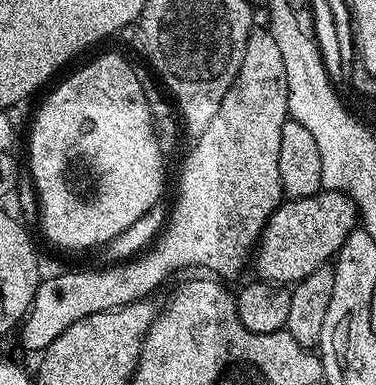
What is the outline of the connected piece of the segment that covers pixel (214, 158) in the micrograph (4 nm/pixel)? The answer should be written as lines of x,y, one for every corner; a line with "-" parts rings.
254,29
247,37
247,51
243,53
243,65
239,69
239,73
235,77
235,81
231,85
231,89
227,89
227,97
223,97
223,105
219,105
219,113
215,113
215,117
211,120
211,125
207,125
207,129
203,129
203,133
196,136
193,148
189,151
189,156
185,159
185,164
181,167
181,180
177,183
177,200
174,201
173,207
168,212
165,220
165,227
157,236
155,242
146,247
140,255
133,256
125,262
118,262
116,265
101,265
98,271
65,271
62,275
53,275
42,278
41,284
37,286
37,292
33,298
33,304
29,307
29,313
21,321
19,332
21,331
21,343
29,351
40,353
49,348
51,341
55,341
55,337
59,337
59,333
63,333
63,329
67,329
71,325
75,325
75,321
79,321
83,317
87,317
91,313
103,313
107,309
115,309
122,307
128,303
136,303
138,299
152,296
153,290
160,283
165,283
172,277
176,271
181,271
184,267
202,267
202,272
216,273
221,275
237,275
245,267
245,262
250,262
251,252
256,248
257,241
261,237
261,231
265,227
265,222
271,217
273,210
279,206
283,199
281,190
281,182
279,181
279,133
283,129
285,120
288,116
287,109
287,73
283,66
283,53
279,49
279,45
275,41
275,37
271,37
271,33
267,29

